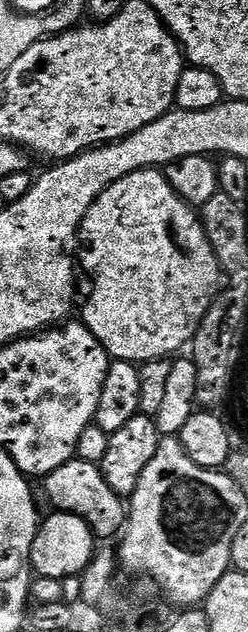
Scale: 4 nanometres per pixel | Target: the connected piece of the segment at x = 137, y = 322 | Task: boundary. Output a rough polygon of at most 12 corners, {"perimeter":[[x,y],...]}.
{"perimeter":[[141,168],[84,218],[84,323],[141,366],[224,284],[195,205]]}

